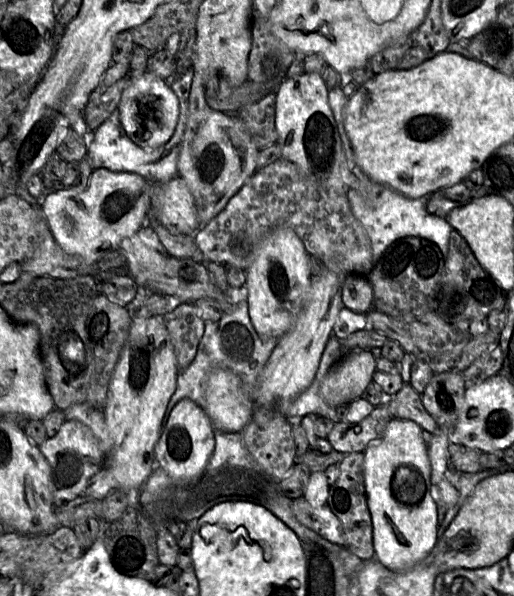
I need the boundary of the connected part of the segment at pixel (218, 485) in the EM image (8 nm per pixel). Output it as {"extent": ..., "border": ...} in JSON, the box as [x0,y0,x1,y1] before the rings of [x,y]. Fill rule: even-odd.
{"extent":[139,430,320,542],"border":[[[214,430],[214,438],[215,448],[212,456],[202,474],[194,479],[192,483],[183,486],[176,485],[160,466],[155,466],[150,476],[139,489],[139,505],[144,515],[150,520],[157,532],[159,529],[167,529],[167,524],[173,520],[188,522],[193,519],[199,519],[206,511],[219,503],[226,501],[246,501],[268,509],[293,530],[301,542],[320,538],[319,534],[302,525],[296,519],[292,511],[293,500],[282,493],[279,486],[280,481],[273,479],[255,463],[244,445],[242,433],[229,433]]]}

